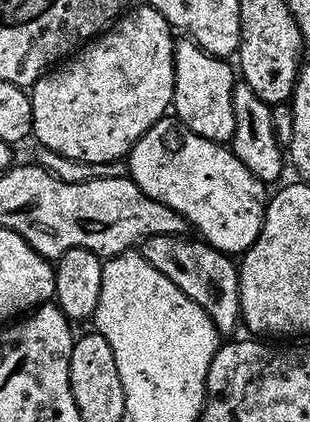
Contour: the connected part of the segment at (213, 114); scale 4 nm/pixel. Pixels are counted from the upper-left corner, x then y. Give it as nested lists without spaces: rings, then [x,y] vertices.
[[[177,43],[174,48],[174,71],[176,86],[172,93],[175,119],[184,128],[207,140],[227,145],[238,127],[238,115],[233,100],[238,85],[238,76],[227,59],[212,56],[195,43]]]

